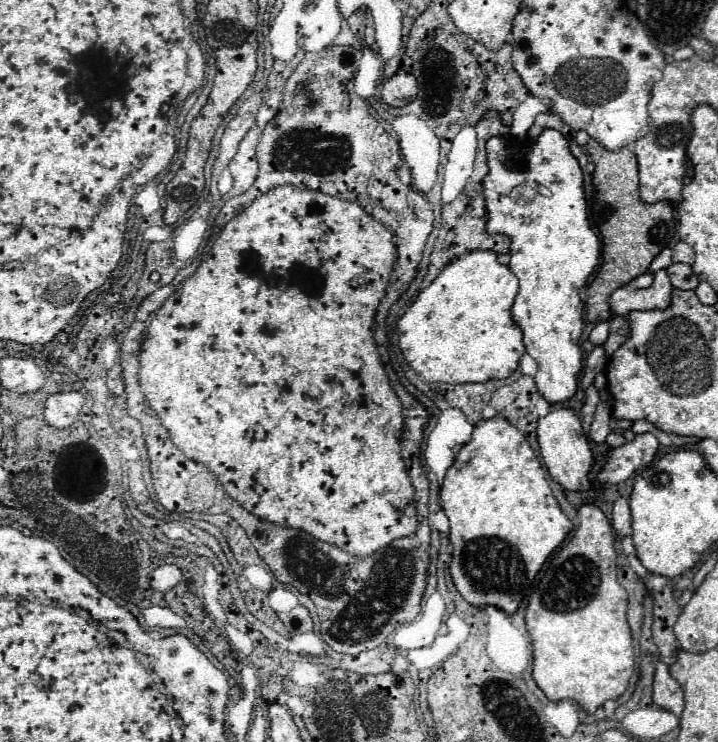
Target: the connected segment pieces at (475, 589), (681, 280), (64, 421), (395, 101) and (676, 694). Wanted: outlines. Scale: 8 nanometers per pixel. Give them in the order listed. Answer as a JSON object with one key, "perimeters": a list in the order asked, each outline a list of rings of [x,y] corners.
{"perimeters":[[[[501,416],[475,424],[471,440],[459,450],[453,466],[445,474],[439,500],[451,524],[449,540],[453,546],[453,560],[449,570],[459,594],[479,608],[491,604],[507,614],[517,610],[547,556],[573,528],[571,520],[559,508],[551,492],[547,472],[537,460],[529,440]]],[[[671,264],[667,268],[667,274],[671,278],[673,288],[677,288],[677,290],[695,290],[697,284],[699,284],[699,280],[693,274],[693,270],[691,270],[689,264]]],[[[59,392],[45,402],[45,422],[53,428],[69,428],[83,408],[85,396],[81,392]]],[[[405,72],[391,76],[383,84],[383,90],[381,90],[381,98],[389,106],[405,106],[415,96],[417,96],[417,78],[413,74],[405,74]]],[[[659,662],[655,670],[655,680],[653,680],[653,702],[675,716],[683,712],[683,690],[679,682],[669,674],[667,664]]]]}

